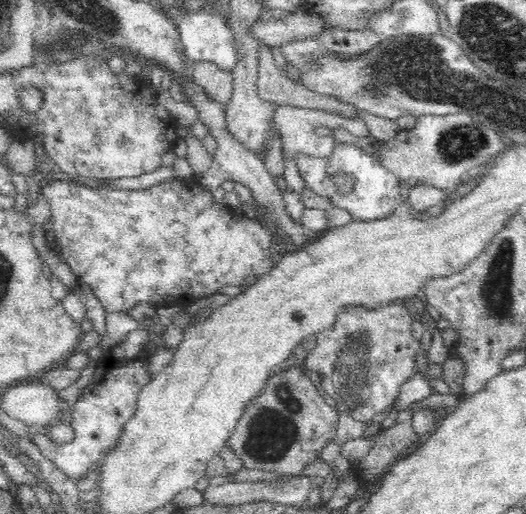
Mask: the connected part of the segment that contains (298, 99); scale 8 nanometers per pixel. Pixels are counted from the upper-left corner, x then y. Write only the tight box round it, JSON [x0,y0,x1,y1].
[257,42,359,118]

